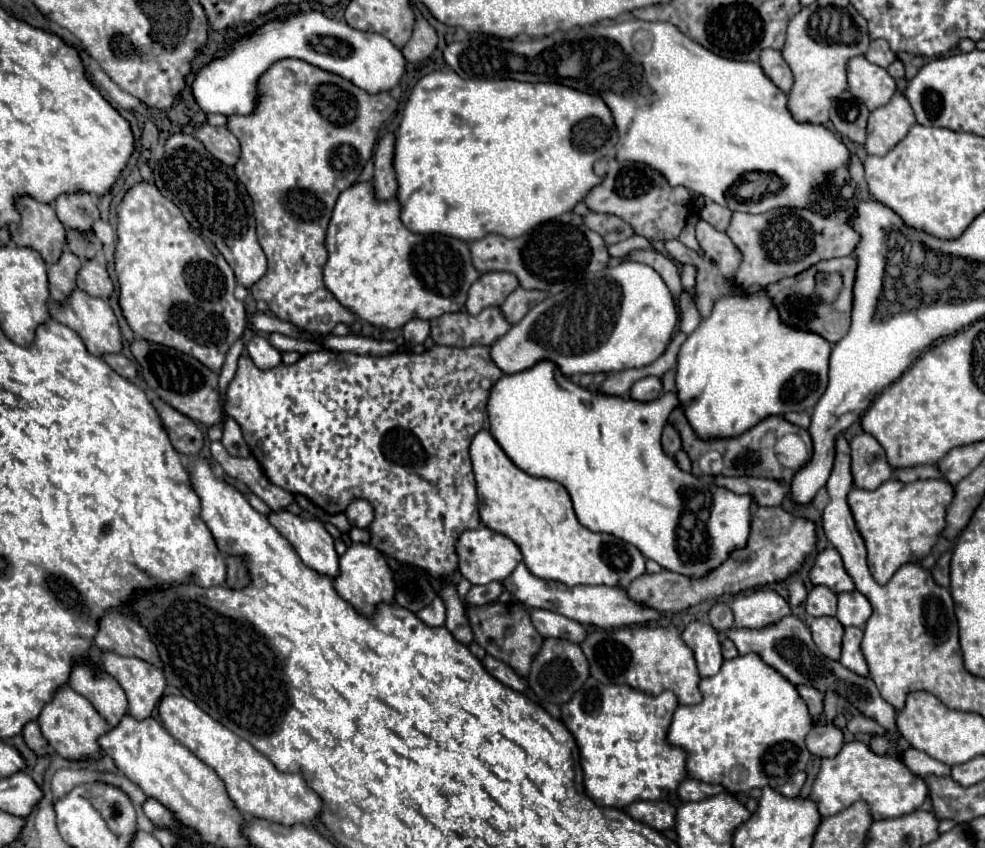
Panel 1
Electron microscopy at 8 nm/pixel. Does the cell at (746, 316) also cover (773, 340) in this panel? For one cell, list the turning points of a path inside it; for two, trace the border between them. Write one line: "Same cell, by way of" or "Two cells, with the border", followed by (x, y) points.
Same cell, by way of (762, 326)

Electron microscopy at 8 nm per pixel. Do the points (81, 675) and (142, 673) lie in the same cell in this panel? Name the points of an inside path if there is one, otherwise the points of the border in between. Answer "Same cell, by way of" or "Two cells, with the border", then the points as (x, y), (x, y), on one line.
Two cells, with the border (103, 671), (106, 671), (112, 678), (115, 678), (124, 689), (128, 697), (128, 715)

